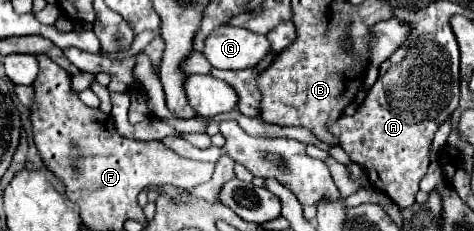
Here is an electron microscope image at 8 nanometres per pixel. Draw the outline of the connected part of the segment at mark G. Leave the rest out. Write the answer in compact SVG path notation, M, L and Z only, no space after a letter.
M224 25L204 41L204 57L216 69L256 67L266 53L270 53L266 37L242 27Z

